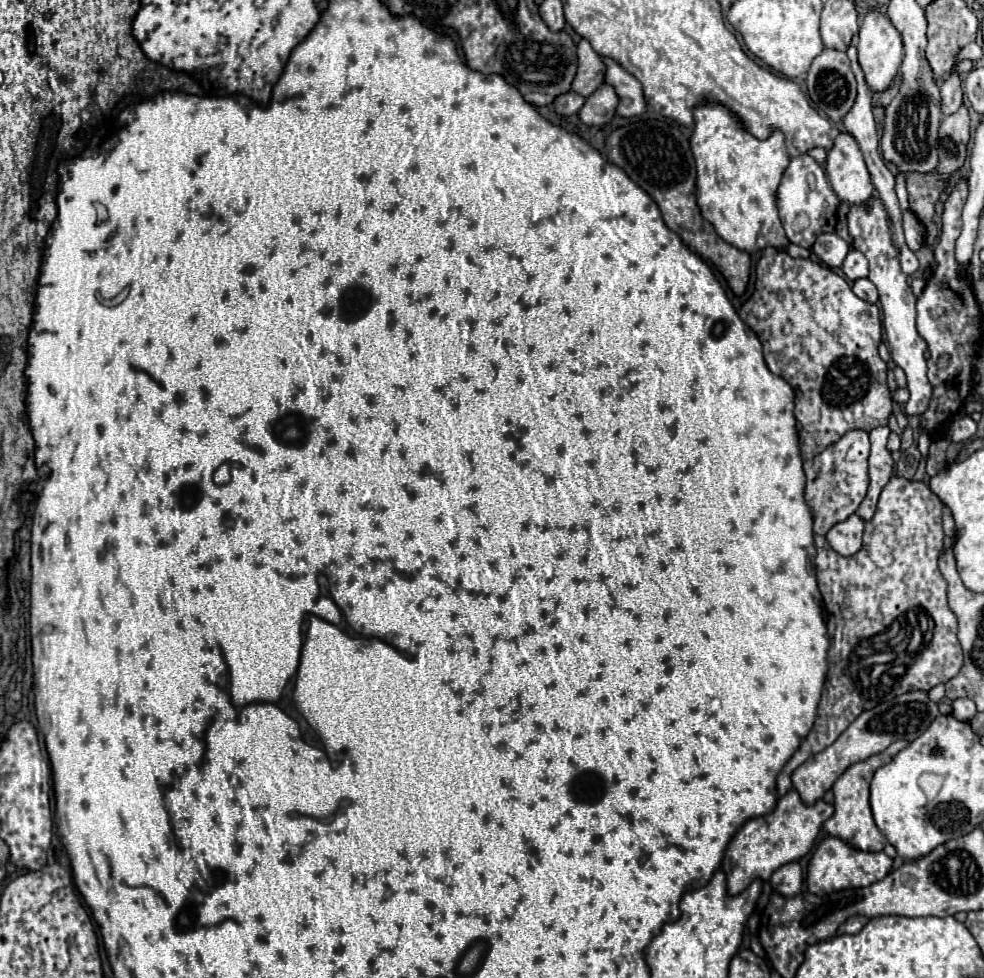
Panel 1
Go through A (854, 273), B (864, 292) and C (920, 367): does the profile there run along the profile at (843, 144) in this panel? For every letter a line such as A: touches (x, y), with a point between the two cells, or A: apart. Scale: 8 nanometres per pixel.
A: apart
B: apart
C: touches (865, 199)

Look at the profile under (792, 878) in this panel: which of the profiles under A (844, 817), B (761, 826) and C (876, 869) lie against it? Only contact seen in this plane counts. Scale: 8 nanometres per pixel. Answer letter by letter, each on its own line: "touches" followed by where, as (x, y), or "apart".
A: apart
B: touches (780, 867)
C: touches (803, 881)

